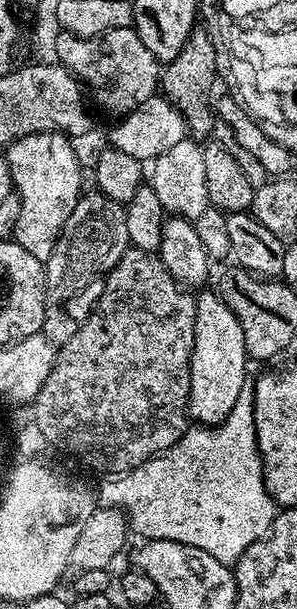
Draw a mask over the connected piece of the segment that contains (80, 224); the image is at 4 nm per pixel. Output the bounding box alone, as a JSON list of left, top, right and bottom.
[45,192,130,320]

